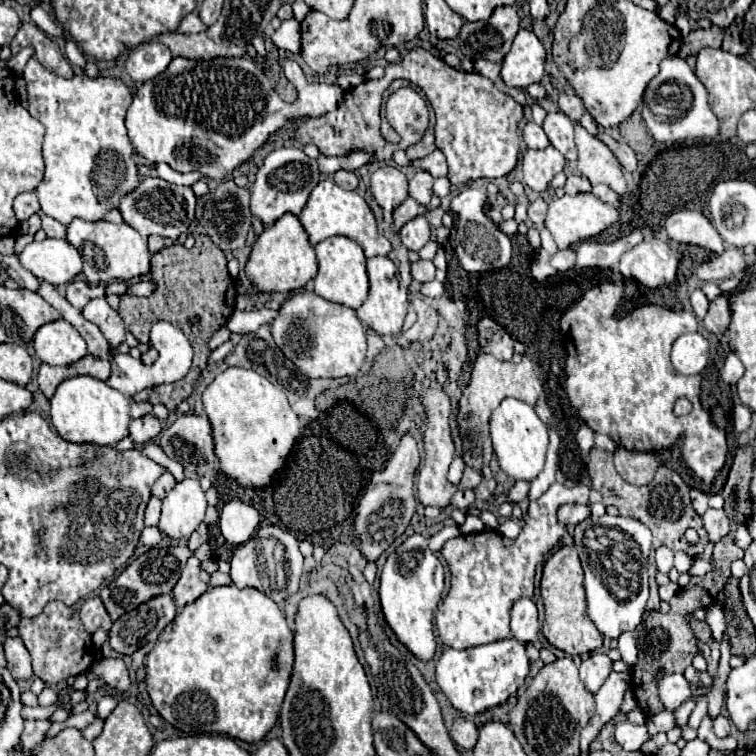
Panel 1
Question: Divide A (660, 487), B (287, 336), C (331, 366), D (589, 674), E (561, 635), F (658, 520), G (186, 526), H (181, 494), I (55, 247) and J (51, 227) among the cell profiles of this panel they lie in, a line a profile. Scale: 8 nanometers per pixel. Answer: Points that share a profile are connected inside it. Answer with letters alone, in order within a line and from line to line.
A F
B C
D
E
G H
I
J

